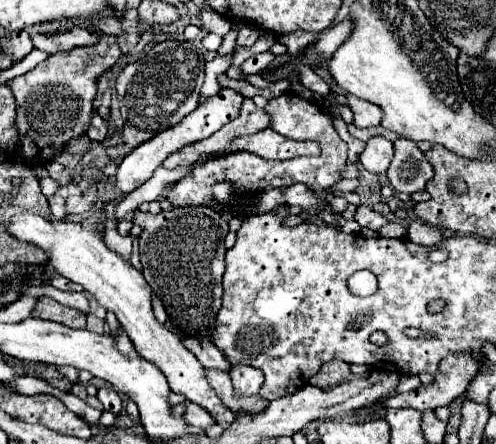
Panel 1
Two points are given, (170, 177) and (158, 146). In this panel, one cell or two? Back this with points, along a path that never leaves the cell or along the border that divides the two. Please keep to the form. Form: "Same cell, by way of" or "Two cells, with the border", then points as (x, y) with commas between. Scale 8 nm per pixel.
Two cells, with the border (128, 195), (140, 188), (144, 182), (152, 178), (154, 172), (159, 167), (162, 167)

